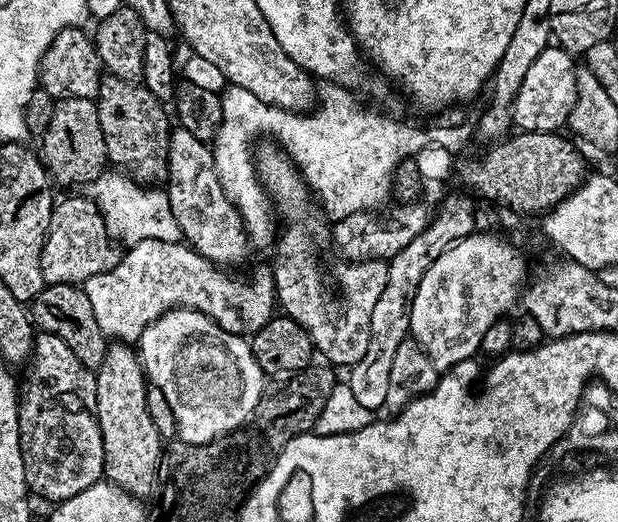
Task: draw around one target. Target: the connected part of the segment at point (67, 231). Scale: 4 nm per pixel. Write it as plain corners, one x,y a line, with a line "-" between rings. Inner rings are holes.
71,196
60,204
58,201
51,209
51,221
41,250
41,274
47,284
81,286
89,278
105,274
117,266
120,253
115,252
116,241
107,233
95,201
83,196

